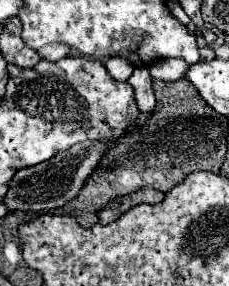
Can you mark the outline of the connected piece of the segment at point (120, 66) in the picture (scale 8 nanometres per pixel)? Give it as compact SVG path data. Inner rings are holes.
M112 56L104 62L104 66L108 68L108 72L116 78L116 80L128 80L132 70L134 70L134 64L130 64L126 58L122 56Z

